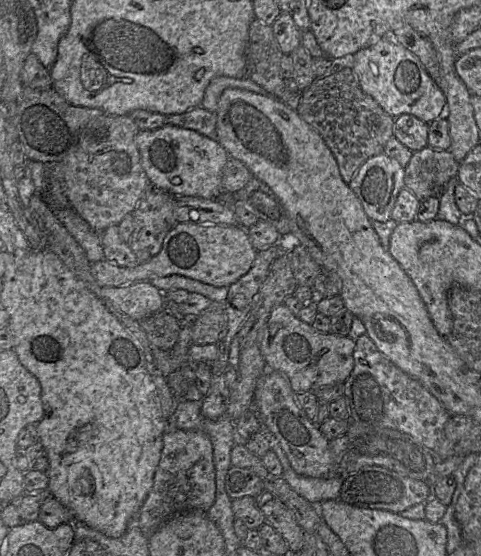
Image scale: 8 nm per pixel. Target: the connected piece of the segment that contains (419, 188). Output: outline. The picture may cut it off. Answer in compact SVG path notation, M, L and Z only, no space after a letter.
M426 146L413 152L404 167L404 187L419 201L429 197L439 198L450 179L457 176L459 166L460 163L448 150Z

